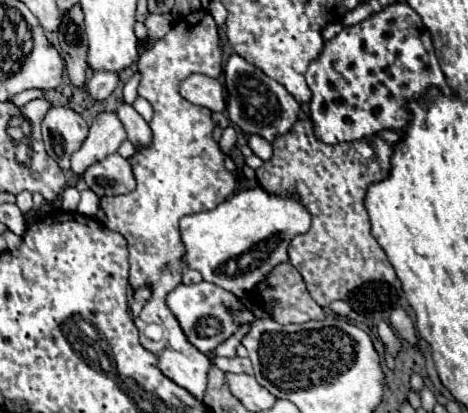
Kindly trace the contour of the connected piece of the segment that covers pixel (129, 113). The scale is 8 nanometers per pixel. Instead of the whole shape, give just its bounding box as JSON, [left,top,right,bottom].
[117,103,153,149]

